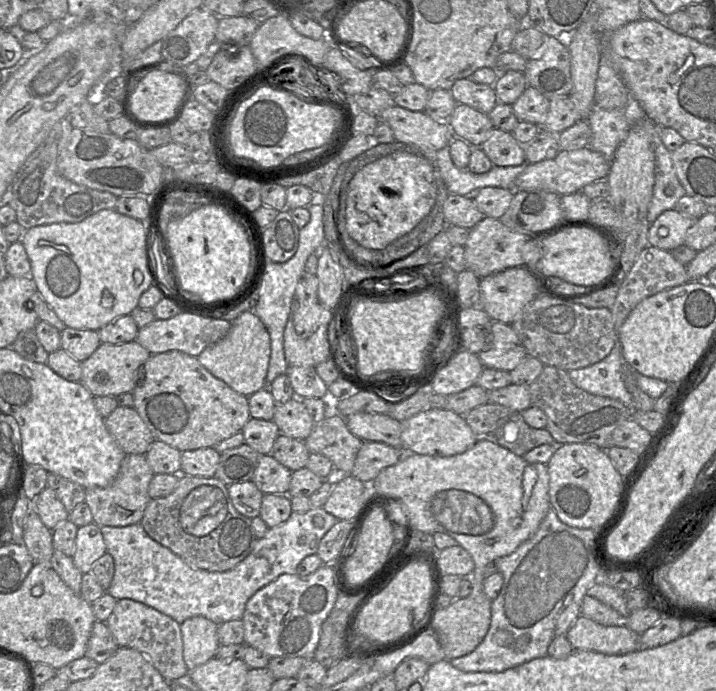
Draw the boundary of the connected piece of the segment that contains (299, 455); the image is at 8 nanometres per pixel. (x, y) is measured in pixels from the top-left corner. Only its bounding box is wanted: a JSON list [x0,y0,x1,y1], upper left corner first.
[270,434,310,471]

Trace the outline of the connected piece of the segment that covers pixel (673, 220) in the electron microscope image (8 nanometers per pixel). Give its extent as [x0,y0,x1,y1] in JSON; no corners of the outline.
[648,210,699,251]

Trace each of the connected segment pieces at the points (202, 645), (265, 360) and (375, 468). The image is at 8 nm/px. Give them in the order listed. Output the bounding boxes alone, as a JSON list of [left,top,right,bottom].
[[181,616,220,671],[198,310,271,396],[351,441,405,484]]

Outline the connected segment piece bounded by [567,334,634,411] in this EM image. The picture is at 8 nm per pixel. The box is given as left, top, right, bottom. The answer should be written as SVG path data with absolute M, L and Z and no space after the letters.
M617 334L617 343L603 360L567 372L578 388L596 396L616 399L633 411L634 401L623 383L621 366L622 353Z

